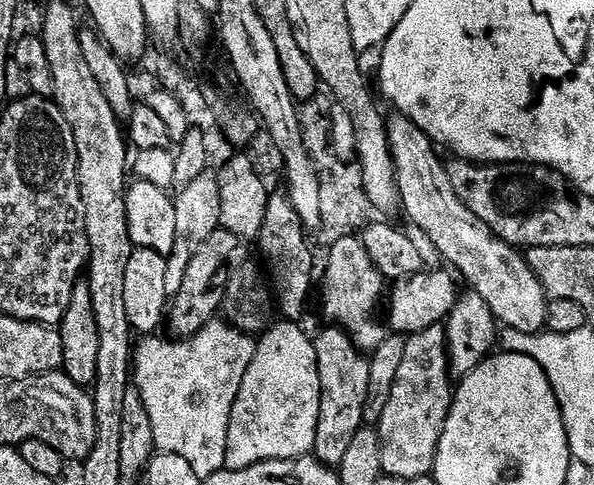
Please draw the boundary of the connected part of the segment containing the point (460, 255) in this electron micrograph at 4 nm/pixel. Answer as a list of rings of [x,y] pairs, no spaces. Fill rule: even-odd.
[[[399,113],[389,114],[386,126],[400,207],[408,214],[409,221],[436,246],[437,253],[449,263],[445,263],[449,268],[464,274],[467,286],[490,305],[497,324],[520,330],[524,335],[543,332],[549,300],[538,277],[528,268],[527,258],[511,243],[498,238],[461,201],[450,181],[445,162],[436,156],[437,148],[425,131]]]

